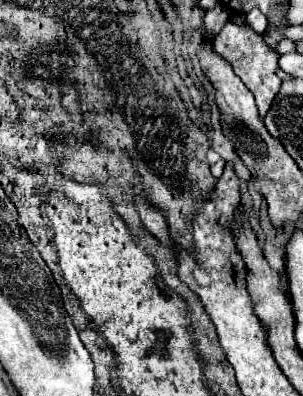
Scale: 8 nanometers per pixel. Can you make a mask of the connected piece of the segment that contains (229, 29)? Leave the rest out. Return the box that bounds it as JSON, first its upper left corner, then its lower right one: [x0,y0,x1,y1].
[214,22,280,118]

